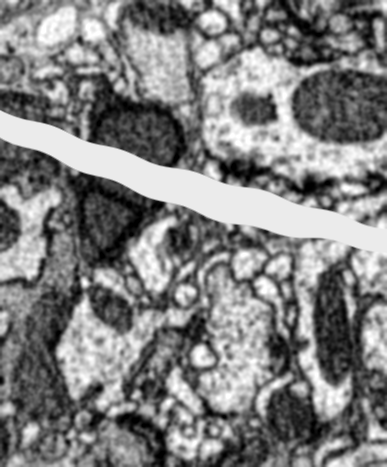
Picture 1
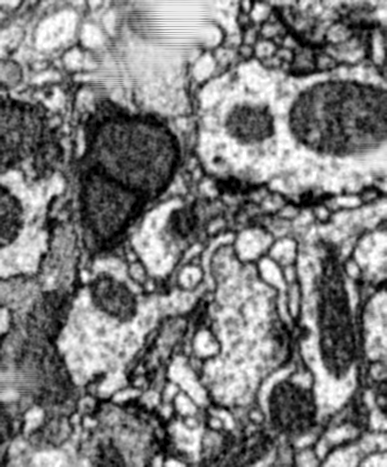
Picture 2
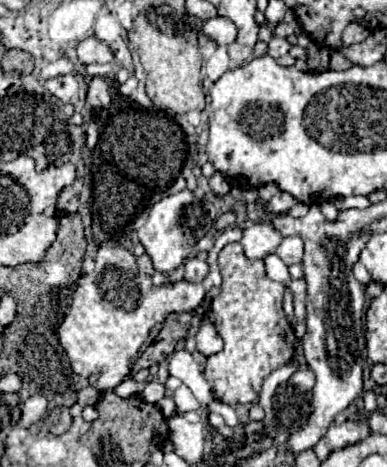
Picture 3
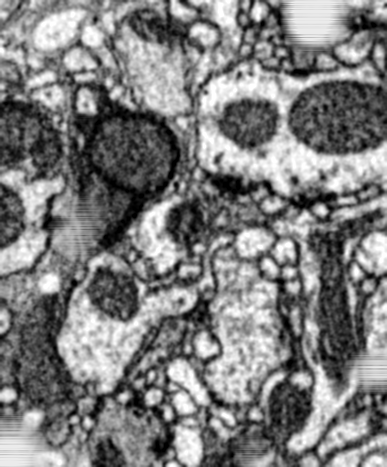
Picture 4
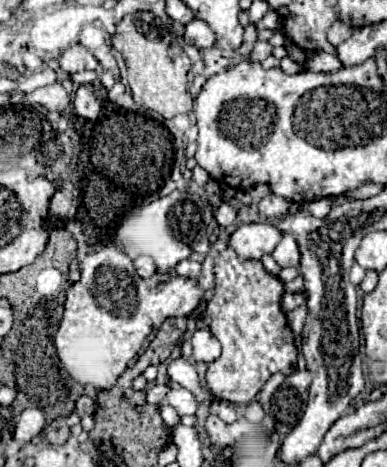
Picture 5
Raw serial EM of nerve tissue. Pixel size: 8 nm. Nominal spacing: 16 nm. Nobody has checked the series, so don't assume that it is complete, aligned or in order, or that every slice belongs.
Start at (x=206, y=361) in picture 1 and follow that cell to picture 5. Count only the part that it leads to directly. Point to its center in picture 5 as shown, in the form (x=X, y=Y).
(x=207, y=349)

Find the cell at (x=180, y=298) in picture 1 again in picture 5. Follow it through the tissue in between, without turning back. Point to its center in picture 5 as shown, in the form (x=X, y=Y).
(x=188, y=269)

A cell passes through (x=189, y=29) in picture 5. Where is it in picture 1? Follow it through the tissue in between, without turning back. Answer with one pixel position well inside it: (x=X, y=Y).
(x=213, y=23)

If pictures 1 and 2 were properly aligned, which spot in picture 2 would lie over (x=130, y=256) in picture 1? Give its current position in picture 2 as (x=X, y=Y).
(x=133, y=243)

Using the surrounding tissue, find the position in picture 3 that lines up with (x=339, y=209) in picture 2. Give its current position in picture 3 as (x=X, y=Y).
(x=348, y=210)

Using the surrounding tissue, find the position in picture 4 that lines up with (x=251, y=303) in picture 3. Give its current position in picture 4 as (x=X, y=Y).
(x=246, y=305)

